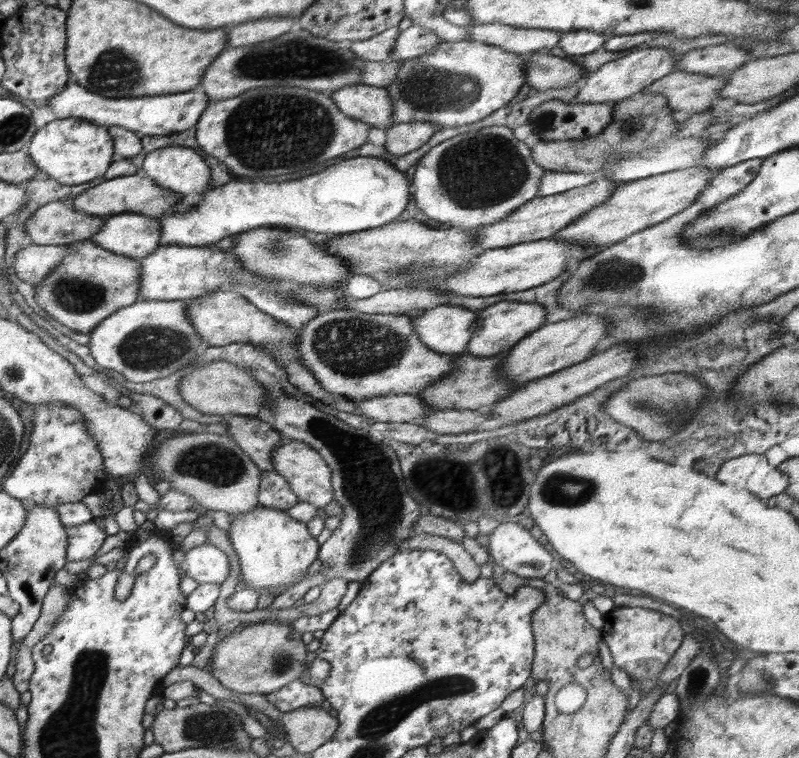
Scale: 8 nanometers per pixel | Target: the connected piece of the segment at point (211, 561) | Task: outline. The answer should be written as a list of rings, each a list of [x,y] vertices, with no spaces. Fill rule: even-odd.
[[[208,542],[184,552],[181,566],[199,584],[222,584],[230,576],[228,556]]]

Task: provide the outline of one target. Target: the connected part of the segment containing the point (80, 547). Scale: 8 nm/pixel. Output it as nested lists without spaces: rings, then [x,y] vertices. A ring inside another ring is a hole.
[[[94,520],[71,526],[69,530],[68,561],[78,562],[78,560],[90,559],[98,552],[98,548],[104,543],[106,534],[94,524]]]

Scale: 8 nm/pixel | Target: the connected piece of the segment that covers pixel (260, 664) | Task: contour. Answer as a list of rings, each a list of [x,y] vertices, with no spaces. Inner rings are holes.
[[[252,622],[244,624],[241,632],[229,627],[221,631],[215,644],[210,656],[209,673],[222,686],[243,694],[267,696],[296,679],[302,679],[311,658],[302,634],[292,624]]]

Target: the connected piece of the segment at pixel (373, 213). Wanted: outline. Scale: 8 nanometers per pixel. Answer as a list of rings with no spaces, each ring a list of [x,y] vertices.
[[[356,157],[352,160],[340,160],[340,164],[326,168],[324,172],[280,184],[264,182],[240,182],[232,180],[222,186],[210,189],[204,196],[195,199],[190,210],[182,214],[164,214],[160,221],[160,245],[203,246],[211,245],[222,238],[238,234],[254,227],[283,227],[304,229],[310,232],[328,235],[345,235],[358,231],[376,229],[400,217],[406,205],[412,201],[409,190],[410,181],[404,170],[390,165],[390,162],[376,157]]]

